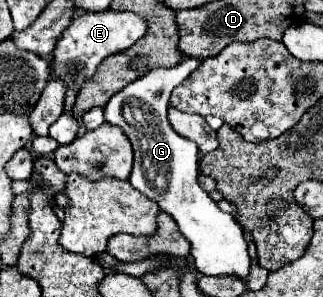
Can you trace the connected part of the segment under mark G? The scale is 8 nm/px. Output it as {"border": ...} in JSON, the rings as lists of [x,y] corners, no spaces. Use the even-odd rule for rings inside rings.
{"border":[[[184,57],[180,65],[168,69],[158,67],[134,79],[110,97],[110,101],[104,105],[104,119],[112,125],[118,125],[134,147],[134,167],[128,179],[130,185],[158,203],[158,207],[178,223],[182,235],[192,245],[190,255],[196,269],[204,275],[234,275],[246,279],[250,273],[250,257],[246,239],[242,235],[244,231],[234,217],[220,211],[220,207],[198,185],[196,177],[200,169],[196,143],[180,137],[170,127],[166,117],[170,93],[198,67],[198,63],[198,59]]]}

